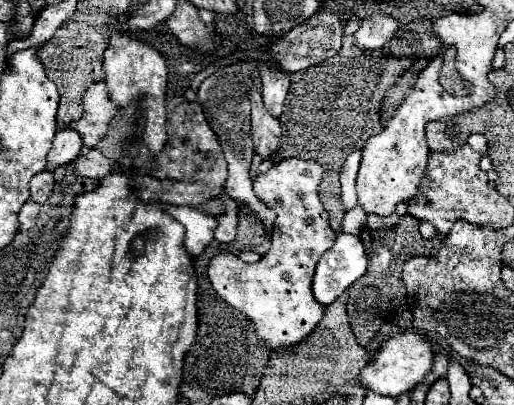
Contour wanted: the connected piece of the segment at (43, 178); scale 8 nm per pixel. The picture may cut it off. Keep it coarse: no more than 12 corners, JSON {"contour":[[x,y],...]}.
{"contour":[[50,171],[34,175],[30,197],[42,205],[54,187]]}

